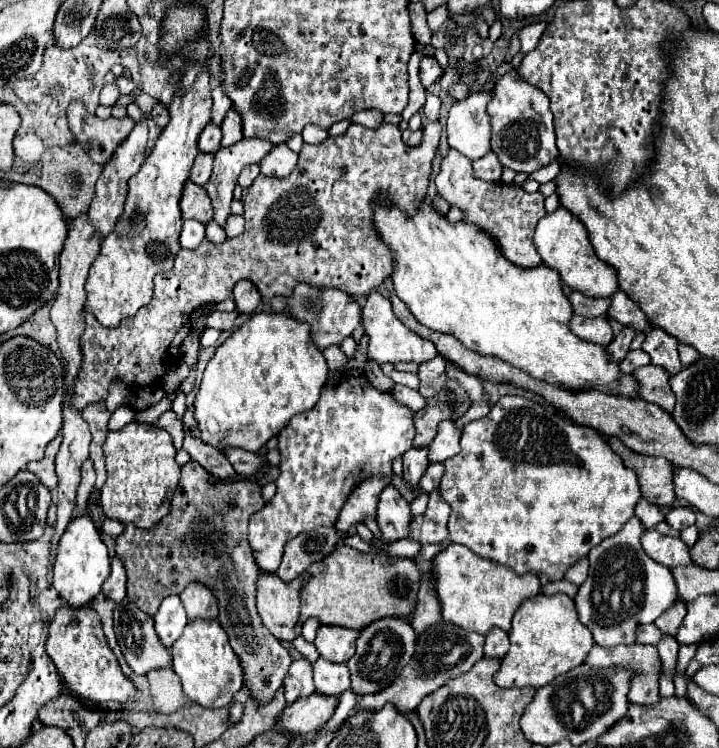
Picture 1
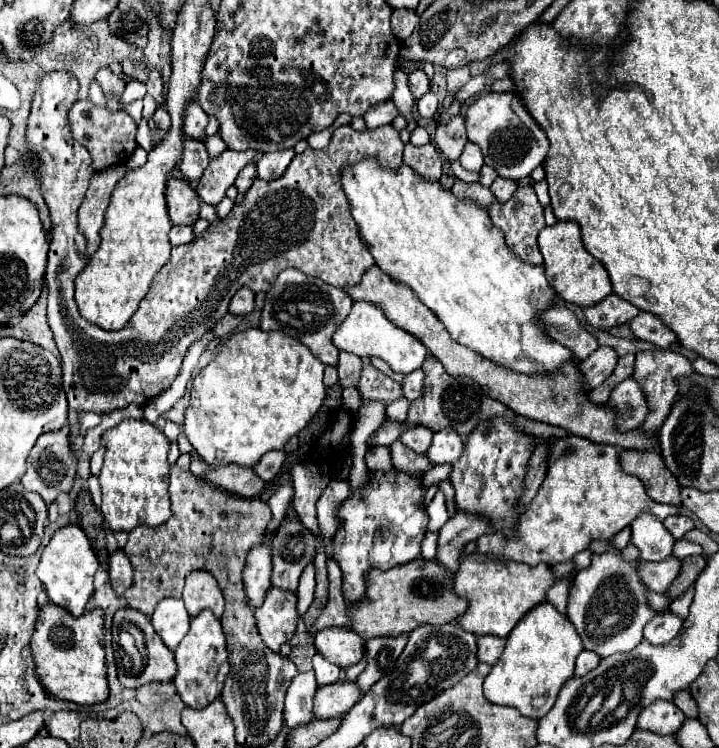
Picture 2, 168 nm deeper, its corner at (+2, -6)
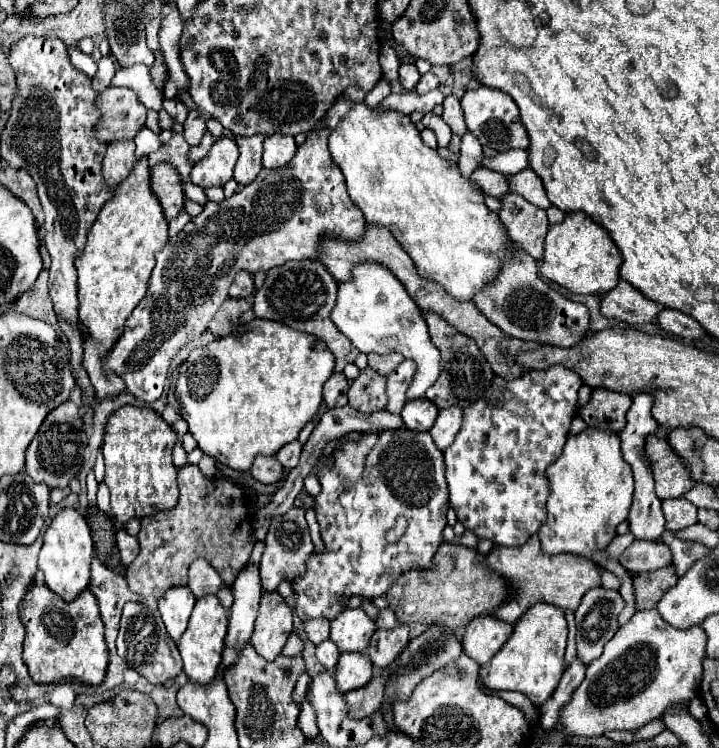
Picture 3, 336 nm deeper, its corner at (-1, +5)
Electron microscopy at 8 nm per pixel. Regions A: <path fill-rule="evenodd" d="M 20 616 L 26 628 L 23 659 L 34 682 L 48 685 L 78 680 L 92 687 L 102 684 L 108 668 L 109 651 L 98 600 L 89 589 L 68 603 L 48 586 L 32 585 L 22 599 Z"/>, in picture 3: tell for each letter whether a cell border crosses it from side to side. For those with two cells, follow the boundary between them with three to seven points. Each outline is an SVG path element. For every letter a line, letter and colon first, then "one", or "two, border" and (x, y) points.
A: one

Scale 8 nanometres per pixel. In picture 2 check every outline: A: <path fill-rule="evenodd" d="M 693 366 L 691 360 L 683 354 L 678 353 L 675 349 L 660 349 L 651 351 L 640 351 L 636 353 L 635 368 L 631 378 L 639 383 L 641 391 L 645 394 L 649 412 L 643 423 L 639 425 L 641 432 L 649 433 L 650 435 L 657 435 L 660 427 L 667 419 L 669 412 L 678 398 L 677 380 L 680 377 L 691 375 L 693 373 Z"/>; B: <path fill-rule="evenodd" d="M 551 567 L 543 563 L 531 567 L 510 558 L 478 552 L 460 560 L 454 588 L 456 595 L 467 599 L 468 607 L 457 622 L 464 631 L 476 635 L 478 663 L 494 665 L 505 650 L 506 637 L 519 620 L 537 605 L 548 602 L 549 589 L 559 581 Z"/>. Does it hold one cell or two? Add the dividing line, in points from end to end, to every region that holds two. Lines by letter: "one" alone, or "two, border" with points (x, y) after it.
A: one
B: two, border (476, 637), (489, 633), (505, 638)

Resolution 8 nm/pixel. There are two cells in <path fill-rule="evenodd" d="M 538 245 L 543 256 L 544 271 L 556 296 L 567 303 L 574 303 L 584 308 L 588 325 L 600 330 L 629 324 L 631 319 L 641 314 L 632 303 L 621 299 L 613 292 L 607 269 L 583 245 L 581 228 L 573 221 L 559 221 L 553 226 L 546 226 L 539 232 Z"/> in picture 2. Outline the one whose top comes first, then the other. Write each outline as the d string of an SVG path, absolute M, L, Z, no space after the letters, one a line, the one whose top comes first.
M559 221L553 226L546 226L539 232L538 245L543 256L544 271L556 296L567 303L574 303L582 308L596 305L613 292L607 269L583 245L581 228L573 221Z
M616 293L607 295L606 299L596 305L584 308L588 325L600 330L610 330L613 327L629 324L631 319L641 314L632 303L621 299Z

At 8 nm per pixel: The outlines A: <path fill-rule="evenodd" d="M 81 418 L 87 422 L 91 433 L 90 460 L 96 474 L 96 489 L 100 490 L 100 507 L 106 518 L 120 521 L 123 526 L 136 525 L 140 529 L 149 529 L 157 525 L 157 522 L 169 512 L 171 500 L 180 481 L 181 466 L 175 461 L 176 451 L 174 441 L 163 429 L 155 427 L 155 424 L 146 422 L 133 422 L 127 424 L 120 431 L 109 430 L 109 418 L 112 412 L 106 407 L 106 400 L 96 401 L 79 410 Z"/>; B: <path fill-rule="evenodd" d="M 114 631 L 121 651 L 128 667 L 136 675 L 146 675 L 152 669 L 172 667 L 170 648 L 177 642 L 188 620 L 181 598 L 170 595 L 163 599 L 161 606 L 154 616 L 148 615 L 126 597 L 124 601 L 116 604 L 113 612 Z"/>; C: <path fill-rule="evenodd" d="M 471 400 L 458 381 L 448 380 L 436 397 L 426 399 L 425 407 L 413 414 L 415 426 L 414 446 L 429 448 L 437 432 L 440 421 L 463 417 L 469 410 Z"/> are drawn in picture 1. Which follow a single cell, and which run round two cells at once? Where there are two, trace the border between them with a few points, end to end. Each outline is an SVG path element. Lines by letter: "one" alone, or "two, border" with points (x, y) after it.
A: two, border (110, 432), (102, 442), (106, 478), (101, 489)
B: two, border (153, 616), (154, 630), (161, 644), (168, 651)
C: one

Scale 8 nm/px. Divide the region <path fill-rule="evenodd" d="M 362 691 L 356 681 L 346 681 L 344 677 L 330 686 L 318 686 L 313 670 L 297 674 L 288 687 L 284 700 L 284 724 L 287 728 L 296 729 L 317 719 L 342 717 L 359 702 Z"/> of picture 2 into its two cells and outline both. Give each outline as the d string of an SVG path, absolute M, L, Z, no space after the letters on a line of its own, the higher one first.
M313 670L297 674L288 687L284 700L284 724L296 729L315 720L314 697L318 689Z
M344 677L330 686L318 686L314 697L314 712L317 719L342 717L359 702L362 691L356 681Z

